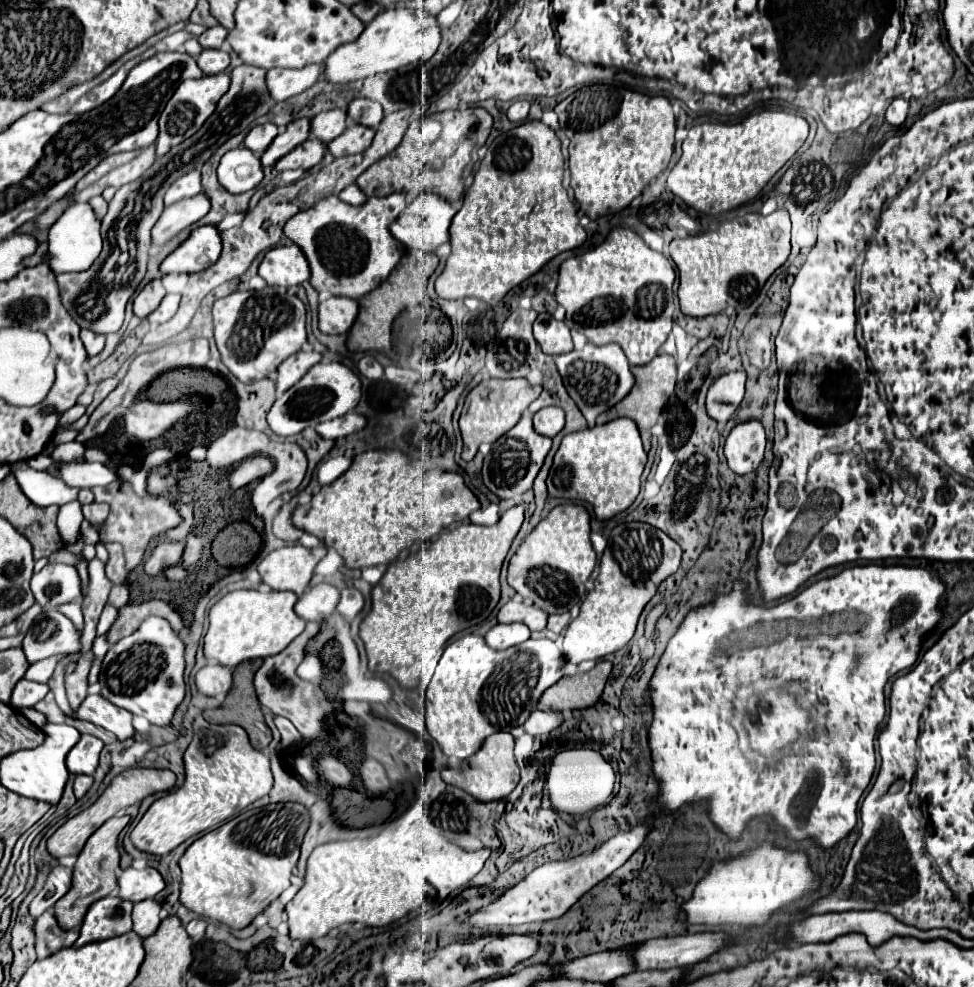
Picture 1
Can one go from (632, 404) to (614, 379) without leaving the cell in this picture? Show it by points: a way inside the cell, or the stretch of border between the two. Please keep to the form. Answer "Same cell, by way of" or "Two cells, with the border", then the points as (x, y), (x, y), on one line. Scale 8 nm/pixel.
Two cells, with the border (595, 425), (597, 417), (602, 412), (617, 405), (633, 389), (635, 380), (633, 371), (631, 371), (631, 365)

